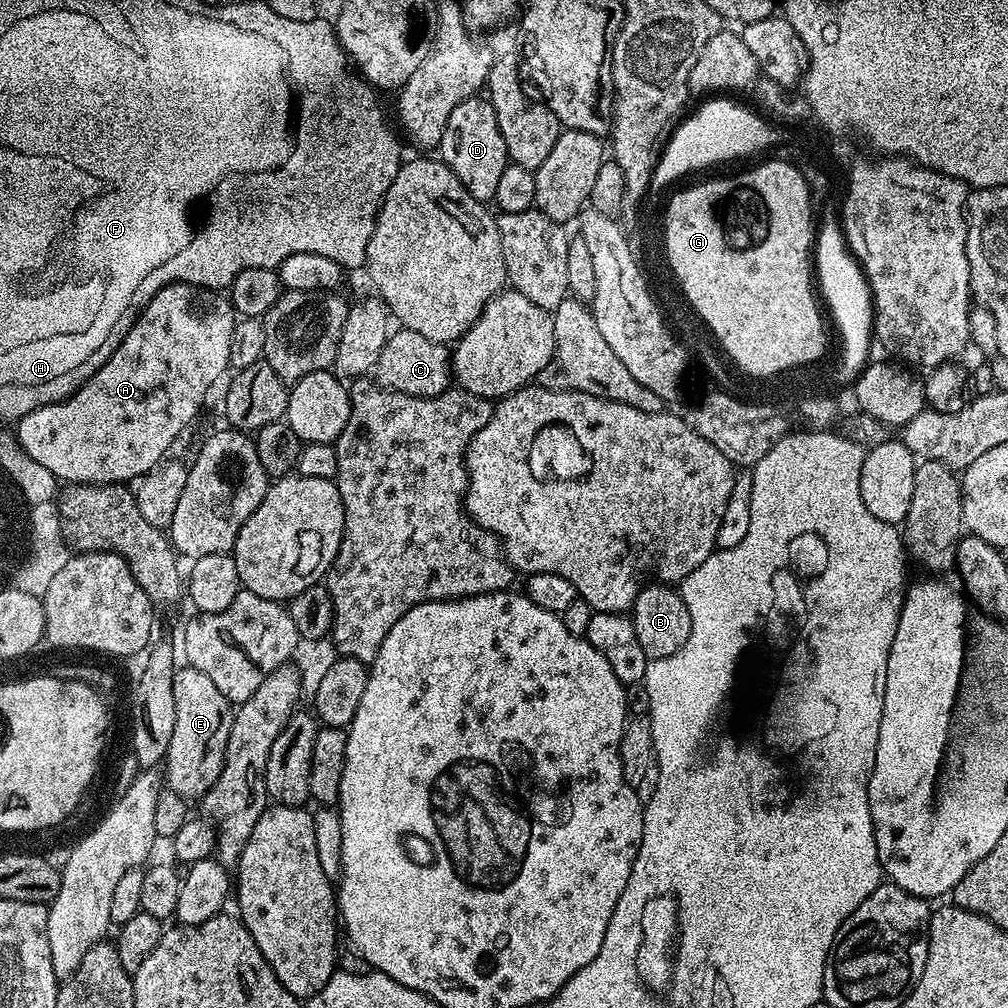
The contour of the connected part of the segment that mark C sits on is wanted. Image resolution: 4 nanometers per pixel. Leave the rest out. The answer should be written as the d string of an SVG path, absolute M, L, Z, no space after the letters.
M401 327L399 331L393 331L386 346L382 346L374 369L375 379L386 388L411 396L437 396L447 392L454 380L449 349L438 342L430 342L430 338L422 338L422 334L414 334L409 328Z

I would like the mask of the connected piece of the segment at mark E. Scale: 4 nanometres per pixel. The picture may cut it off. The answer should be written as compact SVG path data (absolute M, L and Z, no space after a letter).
M191 666L177 667L174 674L174 702L176 721L174 734L170 734L170 746L166 758L166 770L172 771L167 787L185 798L202 798L218 782L226 758L226 742L230 742L230 726L234 704L202 674Z

